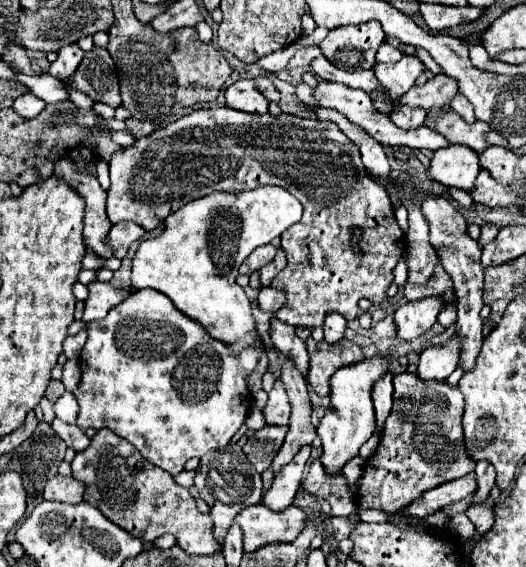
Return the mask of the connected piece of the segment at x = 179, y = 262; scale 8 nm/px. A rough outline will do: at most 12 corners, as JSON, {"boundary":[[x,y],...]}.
{"boundary":[[283,187],[211,193],[141,241],[131,285],[235,351],[239,265],[303,215]]}

